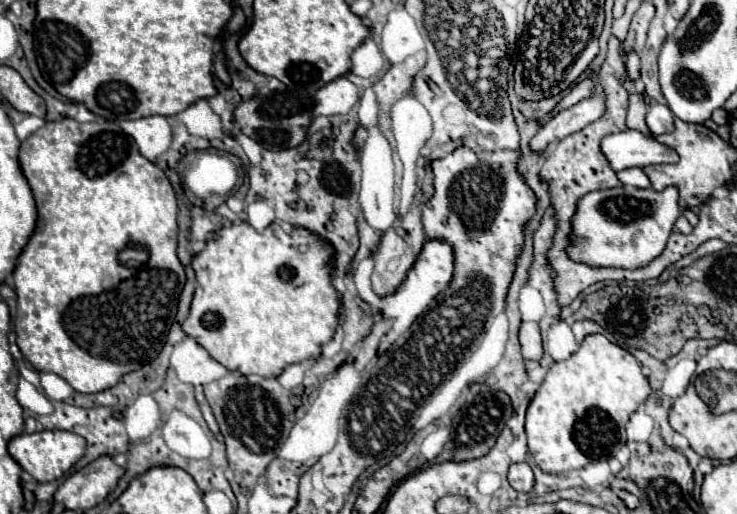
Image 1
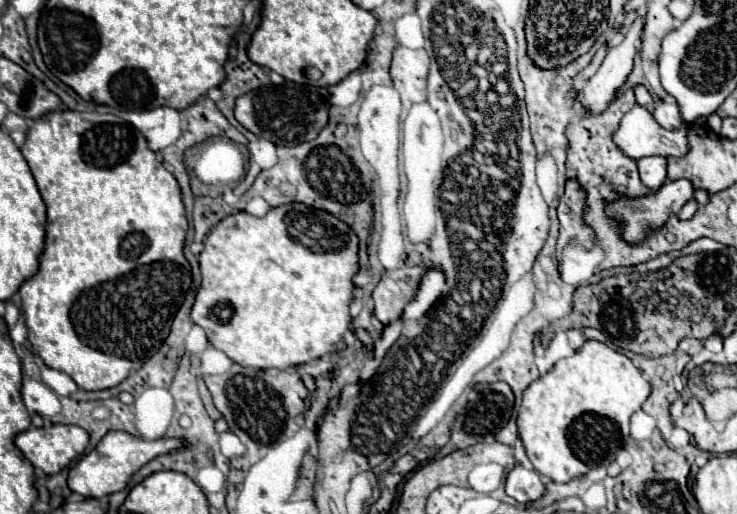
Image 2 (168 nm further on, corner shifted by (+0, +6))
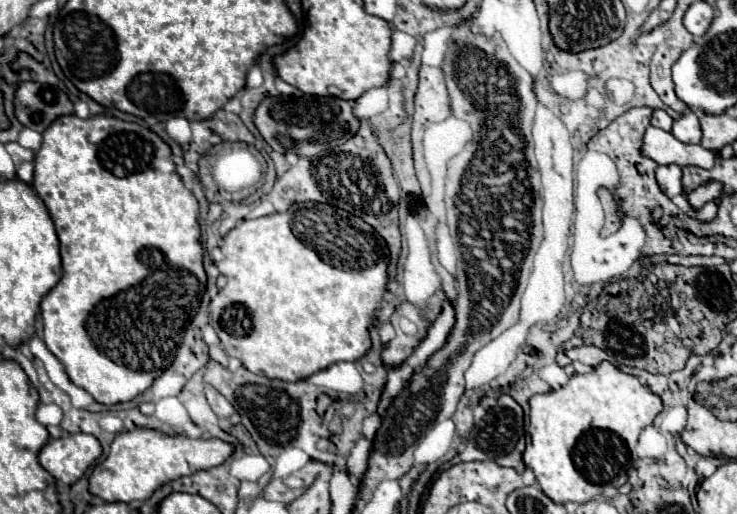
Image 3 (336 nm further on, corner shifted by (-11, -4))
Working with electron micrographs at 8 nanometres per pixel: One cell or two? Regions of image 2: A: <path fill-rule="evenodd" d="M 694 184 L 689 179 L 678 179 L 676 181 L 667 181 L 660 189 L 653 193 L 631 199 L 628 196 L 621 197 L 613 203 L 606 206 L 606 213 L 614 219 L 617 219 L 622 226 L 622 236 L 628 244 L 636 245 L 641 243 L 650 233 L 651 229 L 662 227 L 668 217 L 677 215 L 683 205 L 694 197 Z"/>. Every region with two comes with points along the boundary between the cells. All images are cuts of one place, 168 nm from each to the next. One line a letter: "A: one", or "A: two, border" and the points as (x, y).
A: one

